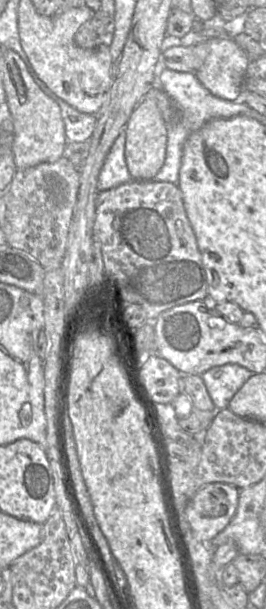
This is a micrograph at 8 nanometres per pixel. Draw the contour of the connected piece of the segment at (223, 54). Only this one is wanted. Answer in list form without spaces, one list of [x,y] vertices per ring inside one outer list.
[[[212,38],[206,42],[208,54],[195,75],[213,95],[234,101],[244,89],[250,60],[234,38]]]

